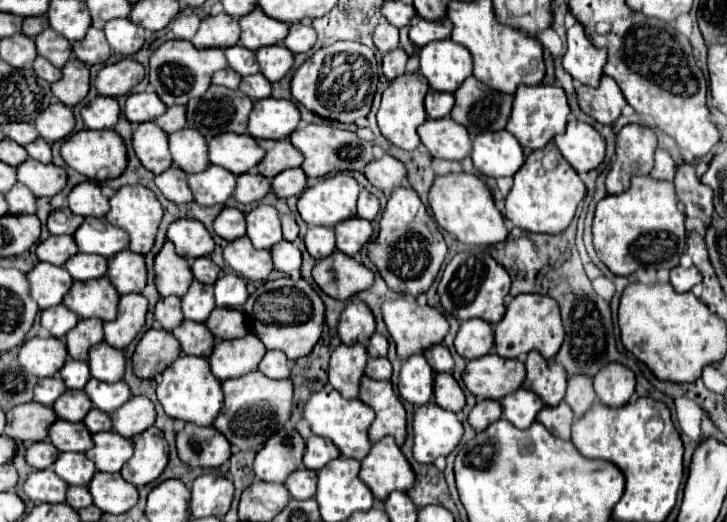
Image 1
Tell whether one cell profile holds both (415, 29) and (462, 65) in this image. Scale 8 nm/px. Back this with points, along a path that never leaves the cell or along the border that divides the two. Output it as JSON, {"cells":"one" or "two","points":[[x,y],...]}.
{"cells":"two","points":[[421,49],[430,42],[451,38]]}

